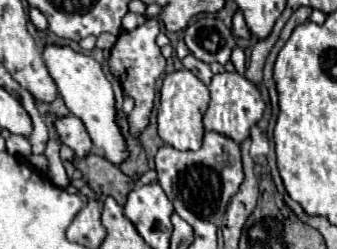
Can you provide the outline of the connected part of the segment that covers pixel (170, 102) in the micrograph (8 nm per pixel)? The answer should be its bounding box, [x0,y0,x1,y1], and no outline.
[158,70,208,150]

